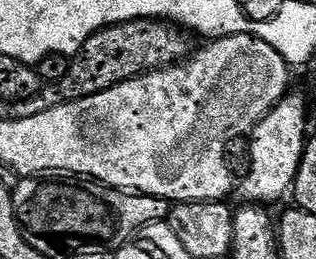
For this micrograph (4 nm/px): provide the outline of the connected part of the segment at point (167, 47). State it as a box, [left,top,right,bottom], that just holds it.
[56,20,191,101]

